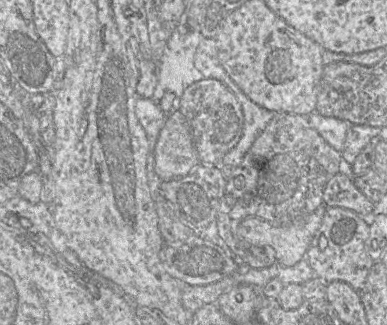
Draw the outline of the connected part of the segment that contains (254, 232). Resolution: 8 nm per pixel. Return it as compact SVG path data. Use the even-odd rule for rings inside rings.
M320 206L287 226L273 226L259 217L246 218L239 224L238 233L251 245L273 248L278 264L293 266L305 258L326 208Z

